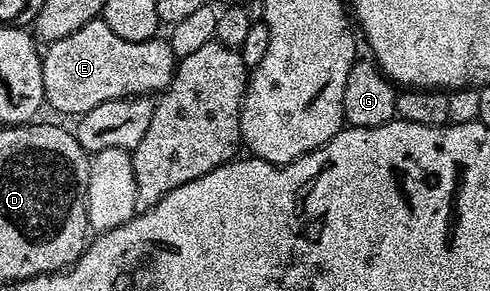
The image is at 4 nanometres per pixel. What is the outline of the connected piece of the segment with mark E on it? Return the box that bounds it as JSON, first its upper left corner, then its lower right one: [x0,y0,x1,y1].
[41,20,177,116]

